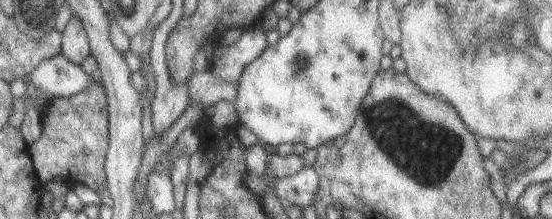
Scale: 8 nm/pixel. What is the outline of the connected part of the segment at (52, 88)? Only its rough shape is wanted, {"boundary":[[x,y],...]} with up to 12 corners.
{"boundary":[[60,54],[27,77],[45,97],[72,97],[94,82]]}

